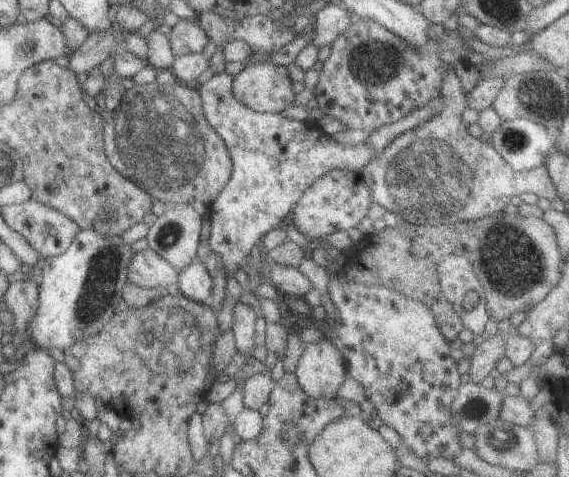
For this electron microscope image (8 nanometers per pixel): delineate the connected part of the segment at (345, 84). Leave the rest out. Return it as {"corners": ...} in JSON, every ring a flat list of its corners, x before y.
{"corners":[[362,19,359,22,350,22,342,34,338,34,330,44,330,54,322,62,318,74,318,84,314,86,313,98,318,103,318,110,323,115,332,116,334,120,342,122,346,129,363,129,374,131,378,128,402,119,412,110,426,106,428,102,440,95,442,74,452,69,456,60,468,58,472,51,465,47,465,38,455,28,450,32,439,33,436,38,426,38,422,46,410,46,396,34,387,32,380,24,371,19]]}

